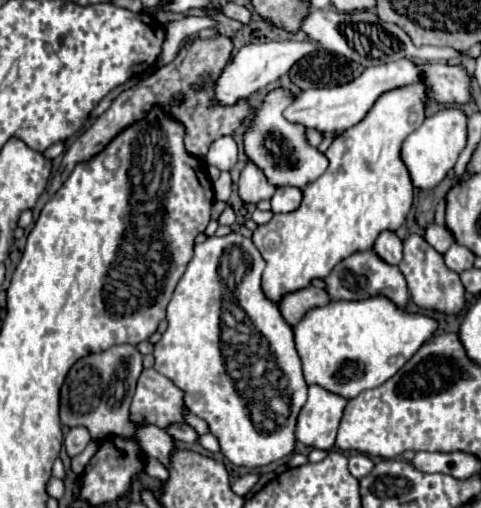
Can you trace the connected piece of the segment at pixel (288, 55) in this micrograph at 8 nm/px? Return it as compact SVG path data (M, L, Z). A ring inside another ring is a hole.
M270 41L270 43L248 43L238 53L234 53L228 61L228 65L222 69L222 73L216 79L214 85L214 99L218 105L236 105L240 99L246 99L253 111L260 105L267 86L276 83L282 75L290 71L290 67L302 59L304 55L312 53L318 45L314 41Z

